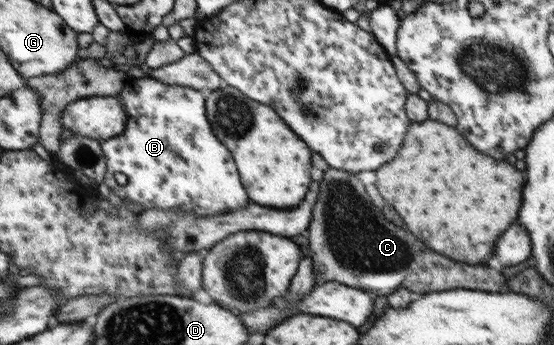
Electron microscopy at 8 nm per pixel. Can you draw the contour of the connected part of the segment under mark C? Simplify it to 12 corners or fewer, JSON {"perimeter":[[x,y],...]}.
{"perimeter":[[332,167],[307,233],[320,282],[376,296],[500,292],[454,262],[394,226]]}

